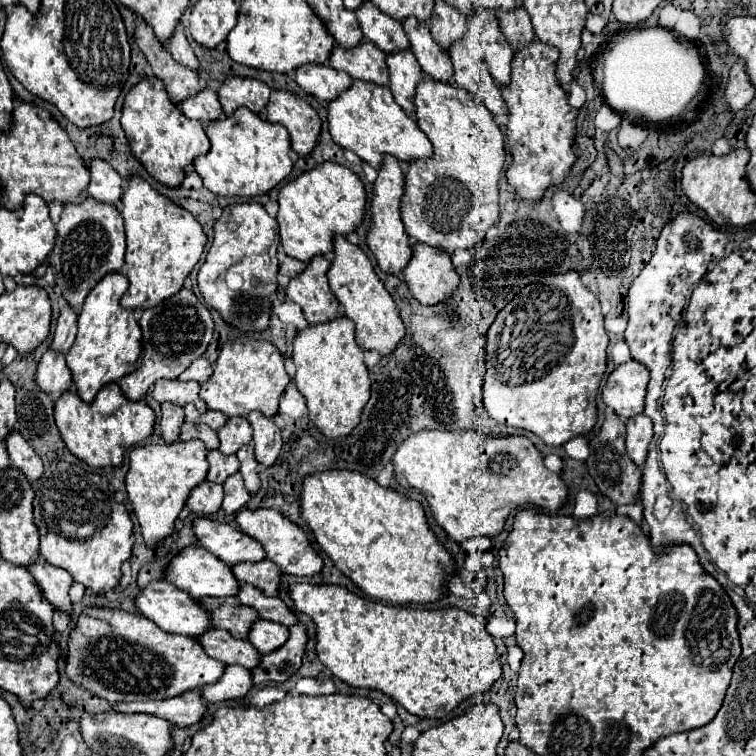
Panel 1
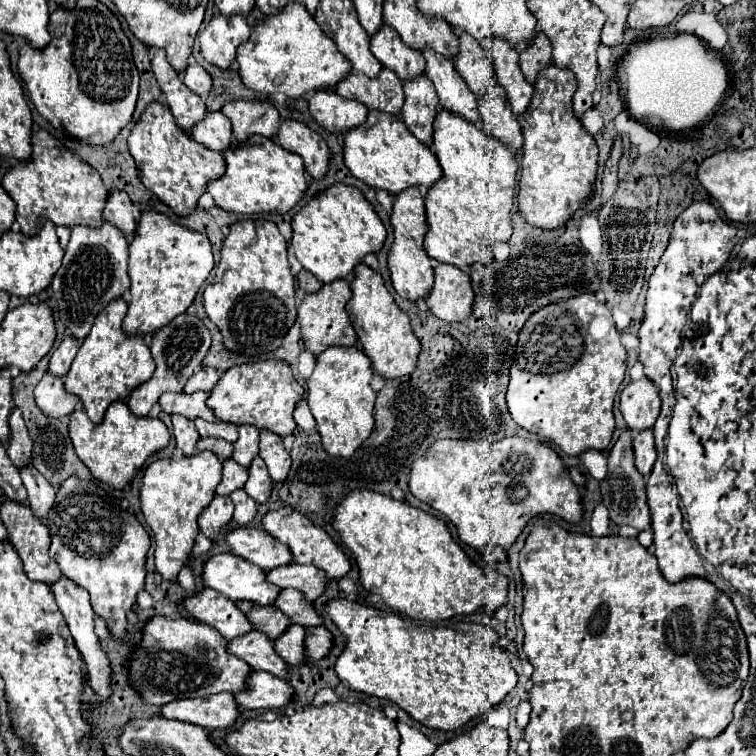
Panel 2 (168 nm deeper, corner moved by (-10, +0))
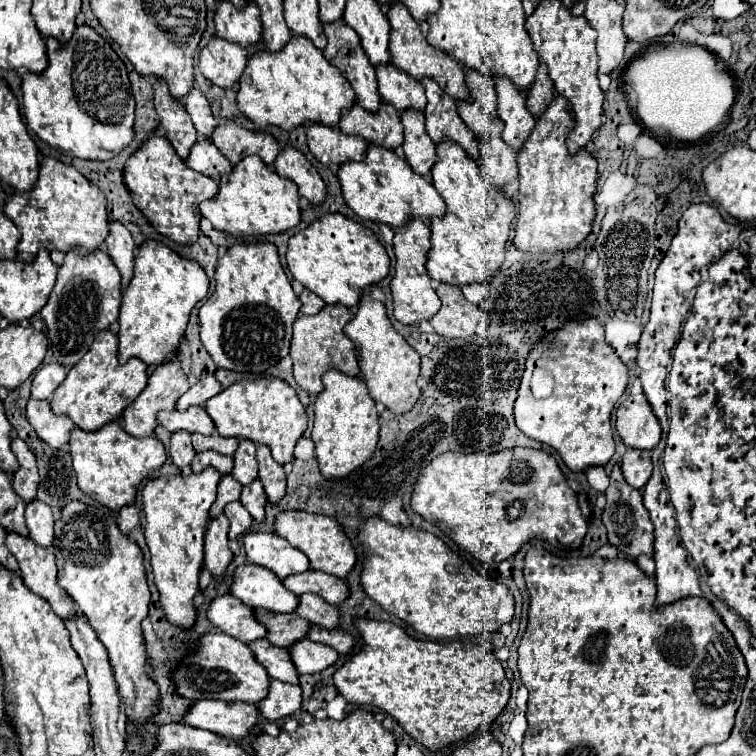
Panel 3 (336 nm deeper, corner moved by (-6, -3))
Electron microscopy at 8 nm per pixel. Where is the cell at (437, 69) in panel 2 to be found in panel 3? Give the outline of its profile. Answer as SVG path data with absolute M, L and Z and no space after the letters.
M423 78L421 82L427 90L425 116L427 116L427 134L431 136L431 140L435 144L439 144L445 138L455 140L469 156L479 160L479 140L459 118L455 100L447 96L447 92L443 92L443 88L435 84L433 78Z

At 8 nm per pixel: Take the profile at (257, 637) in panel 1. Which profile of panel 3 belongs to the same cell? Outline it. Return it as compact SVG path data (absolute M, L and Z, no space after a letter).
M307 638L293 644L289 648L289 654L291 654L291 660L293 660L299 674L321 672L321 670L329 668L339 658L339 654L333 648L323 646L323 644L315 644Z

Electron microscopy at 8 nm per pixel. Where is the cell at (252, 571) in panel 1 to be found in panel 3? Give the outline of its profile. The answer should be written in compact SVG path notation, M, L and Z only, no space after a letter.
M317 570L291 574L291 576L283 578L283 586L297 596L301 596L305 592L317 594L323 600L327 600L329 604L341 604L349 594L347 584L343 580L339 580L331 574L325 574L325 572L317 572Z

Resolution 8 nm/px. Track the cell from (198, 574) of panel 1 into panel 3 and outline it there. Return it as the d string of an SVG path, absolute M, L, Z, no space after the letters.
M243 564L235 568L231 594L253 608L267 608L273 612L293 612L297 596L283 588L283 582L267 568Z

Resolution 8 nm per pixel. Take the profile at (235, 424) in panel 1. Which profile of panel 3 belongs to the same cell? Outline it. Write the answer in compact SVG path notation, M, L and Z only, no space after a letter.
M243 438L243 440L239 440L239 448L237 448L235 456L233 456L233 458L235 458L235 466L233 466L233 472L231 472L231 474L233 474L233 478L239 480L243 486L257 478L255 450L257 450L257 446L255 446L251 440Z

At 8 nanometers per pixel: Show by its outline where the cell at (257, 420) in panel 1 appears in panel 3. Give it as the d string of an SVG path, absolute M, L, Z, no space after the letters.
M263 444L257 446L257 462L259 462L259 480L263 482L263 488L265 488L269 502L279 502L285 494L285 470L283 470L283 466L273 460L271 450Z

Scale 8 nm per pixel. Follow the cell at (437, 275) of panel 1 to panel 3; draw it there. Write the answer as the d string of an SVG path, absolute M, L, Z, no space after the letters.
M445 282L437 286L437 296L441 298L441 310L429 320L433 330L447 338L473 336L485 318L483 308L467 302L461 288Z

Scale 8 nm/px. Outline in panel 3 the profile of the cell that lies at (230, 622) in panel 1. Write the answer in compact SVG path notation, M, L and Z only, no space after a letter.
M269 612L265 616L259 618L259 622L267 628L267 640L275 646L281 646L281 648L289 648L293 642L305 638L307 630L309 630L309 622L295 616L293 612L291 614L275 614L275 612Z

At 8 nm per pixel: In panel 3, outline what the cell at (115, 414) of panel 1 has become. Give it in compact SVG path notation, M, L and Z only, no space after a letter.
M109 422L107 426L91 434L85 434L81 428L73 428L69 440L69 454L73 458L73 470L77 474L77 484L81 492L93 494L103 506L111 510L133 504L139 484L149 476L149 472L163 466L167 458L163 442L159 438L135 438L127 434L117 422Z

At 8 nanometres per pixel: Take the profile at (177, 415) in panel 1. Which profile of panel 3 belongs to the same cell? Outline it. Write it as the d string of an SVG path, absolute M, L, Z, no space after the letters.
M181 430L173 432L171 434L171 444L169 444L169 454L171 454L177 468L189 466L189 462L195 456L195 450L191 446L191 434L181 432Z

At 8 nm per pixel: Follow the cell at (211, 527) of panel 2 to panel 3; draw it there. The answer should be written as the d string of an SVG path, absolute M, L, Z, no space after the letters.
M219 514L209 520L207 532L205 532L205 568L213 576L223 576L227 564L233 558L233 552L229 550L229 520L225 514Z

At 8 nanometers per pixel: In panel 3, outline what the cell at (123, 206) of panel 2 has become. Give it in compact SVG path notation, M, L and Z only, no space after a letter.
M109 220L109 236L105 240L107 252L111 254L115 266L121 272L121 286L125 288L131 280L133 272L133 254L135 254L135 242L131 232L123 226L119 220Z

